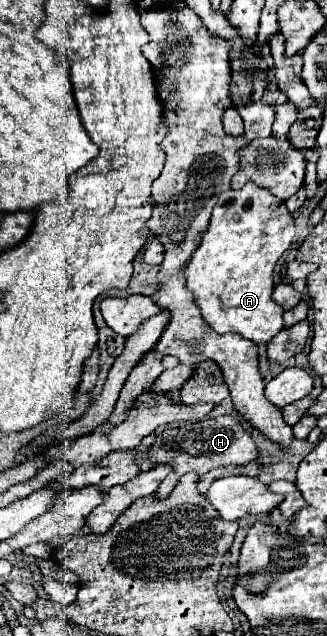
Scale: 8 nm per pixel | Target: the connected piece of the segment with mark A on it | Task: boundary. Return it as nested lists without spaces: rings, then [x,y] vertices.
[[[246,183],[242,189],[228,189],[218,195],[216,207],[212,211],[208,229],[200,233],[200,243],[196,245],[192,259],[186,267],[186,289],[194,295],[196,305],[200,307],[202,319],[216,333],[238,333],[254,343],[268,343],[282,327],[284,309],[272,301],[272,273],[276,261],[290,247],[294,239],[294,219],[286,209],[284,201],[272,195],[268,189],[258,187],[256,183]]]

